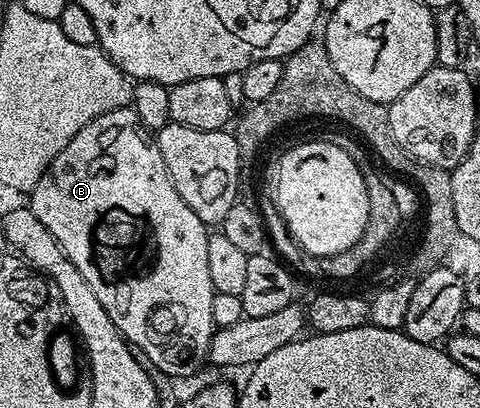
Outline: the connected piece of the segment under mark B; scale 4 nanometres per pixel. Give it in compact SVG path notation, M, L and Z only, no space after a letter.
M132 107L107 111L82 127L47 167L27 205L55 235L79 275L87 279L117 330L143 357L145 352L144 360L154 370L169 377L189 377L206 364L215 328L211 319L213 284L207 268L210 230L175 191L156 140Z

